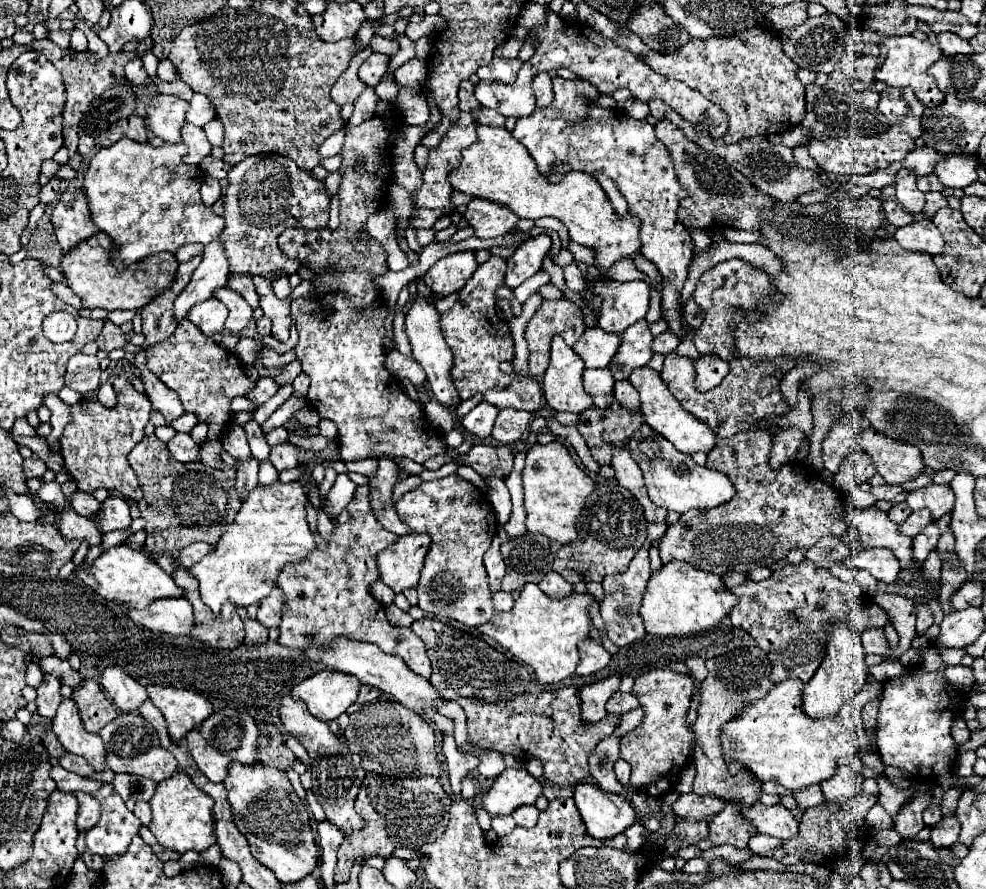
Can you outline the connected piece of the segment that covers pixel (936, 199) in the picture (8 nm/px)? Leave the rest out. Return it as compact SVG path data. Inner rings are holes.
M926 193L926 207L924 207L924 215L926 217L934 217L934 213L942 207L948 205L948 199L942 193Z

